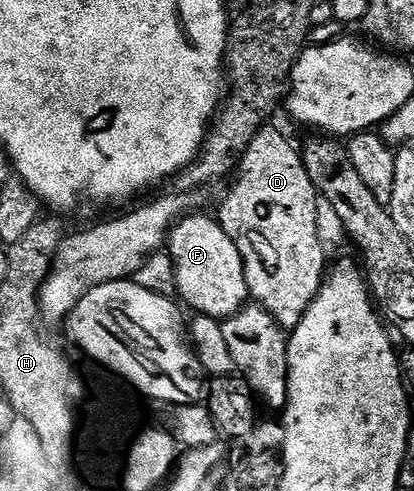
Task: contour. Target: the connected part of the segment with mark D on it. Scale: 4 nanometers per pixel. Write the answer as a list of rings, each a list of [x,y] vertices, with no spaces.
[[[262,126],[261,130],[255,132],[253,140],[241,152],[235,167],[236,174],[241,176],[230,185],[229,192],[221,203],[219,222],[237,246],[252,302],[264,307],[282,328],[292,329],[305,316],[305,308],[309,306],[326,270],[326,248],[317,236],[319,196],[311,185],[302,152],[293,148],[292,141],[283,132],[269,126]]]

